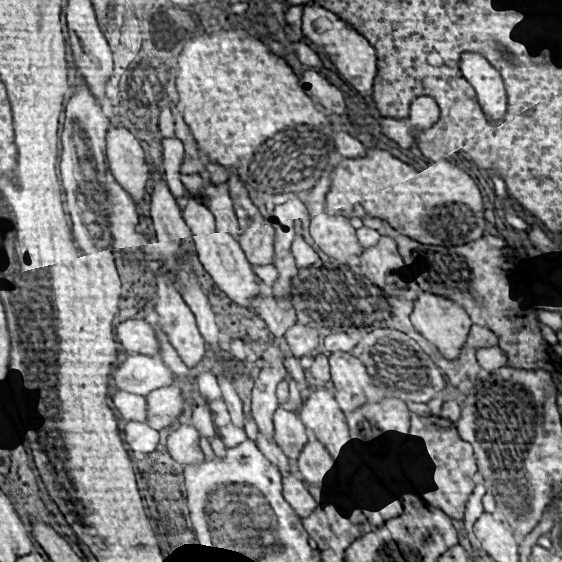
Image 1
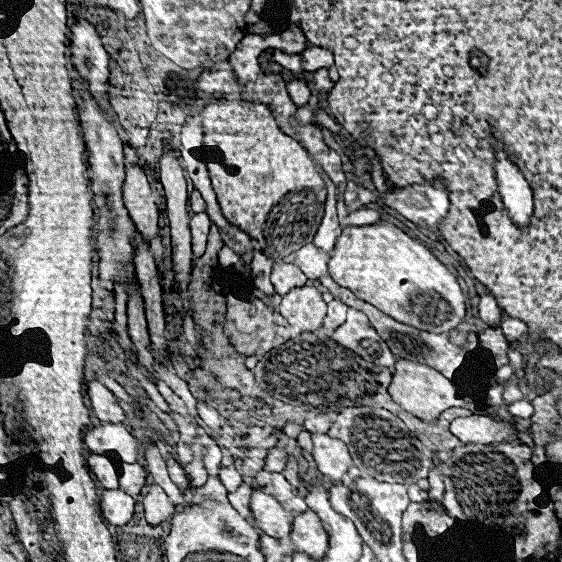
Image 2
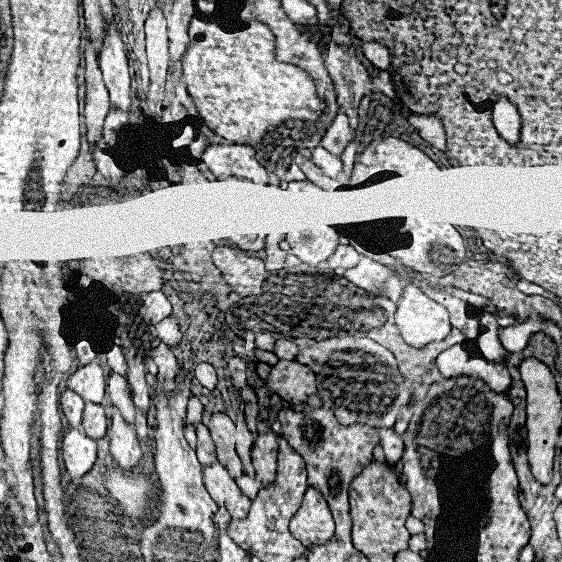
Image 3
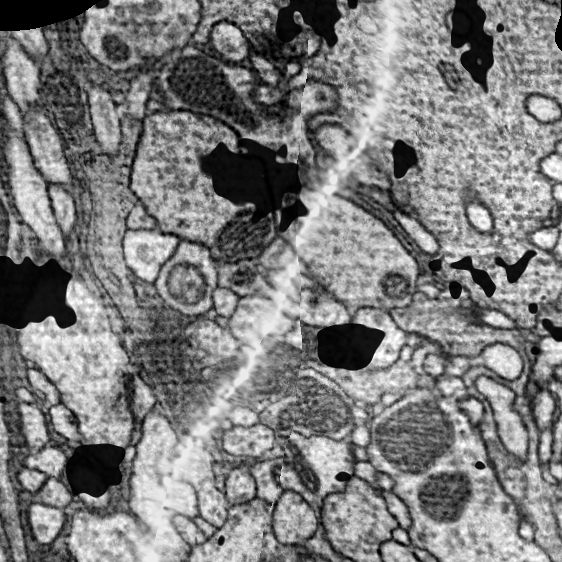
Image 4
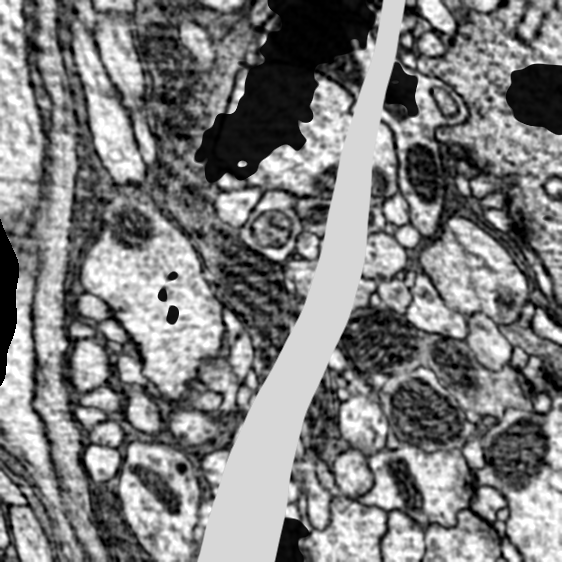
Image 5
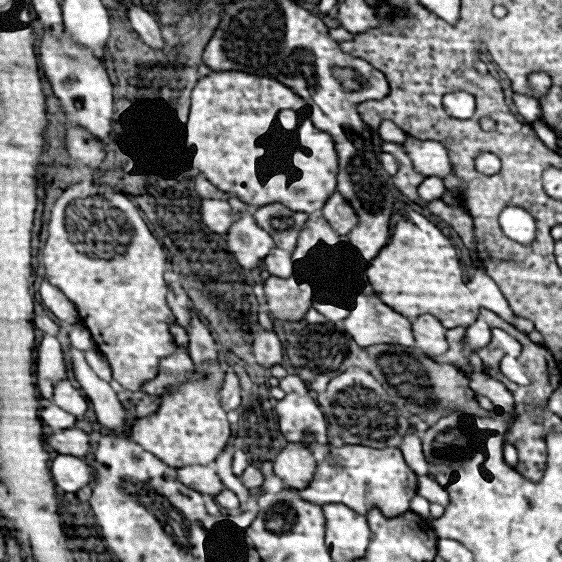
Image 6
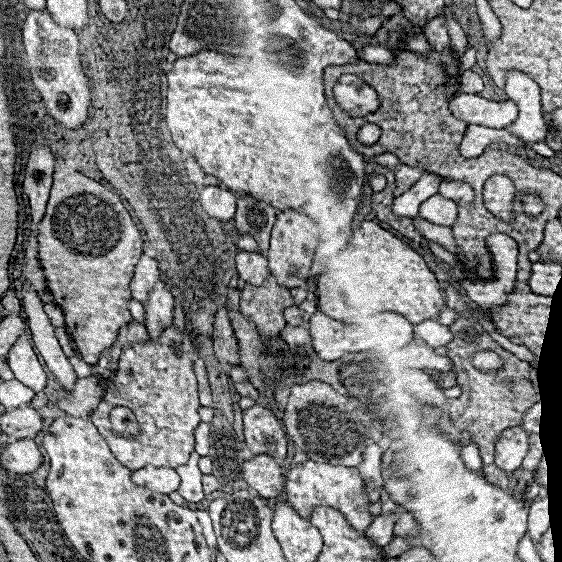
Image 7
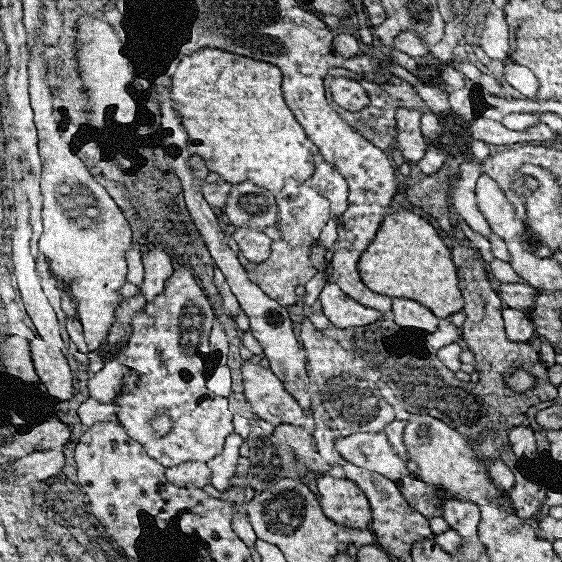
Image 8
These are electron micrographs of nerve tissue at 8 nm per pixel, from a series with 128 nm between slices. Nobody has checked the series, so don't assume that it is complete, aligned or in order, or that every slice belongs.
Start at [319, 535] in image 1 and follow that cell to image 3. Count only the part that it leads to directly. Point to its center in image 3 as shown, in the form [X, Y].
[266, 531]

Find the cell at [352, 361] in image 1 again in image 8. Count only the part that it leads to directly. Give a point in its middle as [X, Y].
[265, 393]

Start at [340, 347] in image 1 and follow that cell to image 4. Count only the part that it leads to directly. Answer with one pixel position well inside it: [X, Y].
[243, 417]

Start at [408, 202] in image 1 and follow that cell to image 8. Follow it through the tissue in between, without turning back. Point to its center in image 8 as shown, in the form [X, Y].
[408, 259]

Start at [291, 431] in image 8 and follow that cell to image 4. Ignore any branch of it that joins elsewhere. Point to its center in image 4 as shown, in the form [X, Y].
[241, 486]

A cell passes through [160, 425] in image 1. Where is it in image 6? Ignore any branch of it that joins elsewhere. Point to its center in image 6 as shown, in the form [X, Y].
[76, 442]

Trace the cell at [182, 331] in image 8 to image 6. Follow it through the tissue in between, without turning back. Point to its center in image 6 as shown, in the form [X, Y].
[191, 429]

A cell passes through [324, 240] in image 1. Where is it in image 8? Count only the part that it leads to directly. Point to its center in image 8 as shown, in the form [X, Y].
[303, 212]

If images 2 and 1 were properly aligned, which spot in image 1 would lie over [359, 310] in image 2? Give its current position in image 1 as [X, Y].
[393, 239]

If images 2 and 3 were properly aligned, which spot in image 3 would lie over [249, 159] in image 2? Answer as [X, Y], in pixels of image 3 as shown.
[234, 79]

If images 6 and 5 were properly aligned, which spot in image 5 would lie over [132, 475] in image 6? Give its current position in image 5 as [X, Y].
[146, 463]

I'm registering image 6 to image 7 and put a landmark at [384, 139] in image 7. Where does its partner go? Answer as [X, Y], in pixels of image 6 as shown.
[396, 120]

